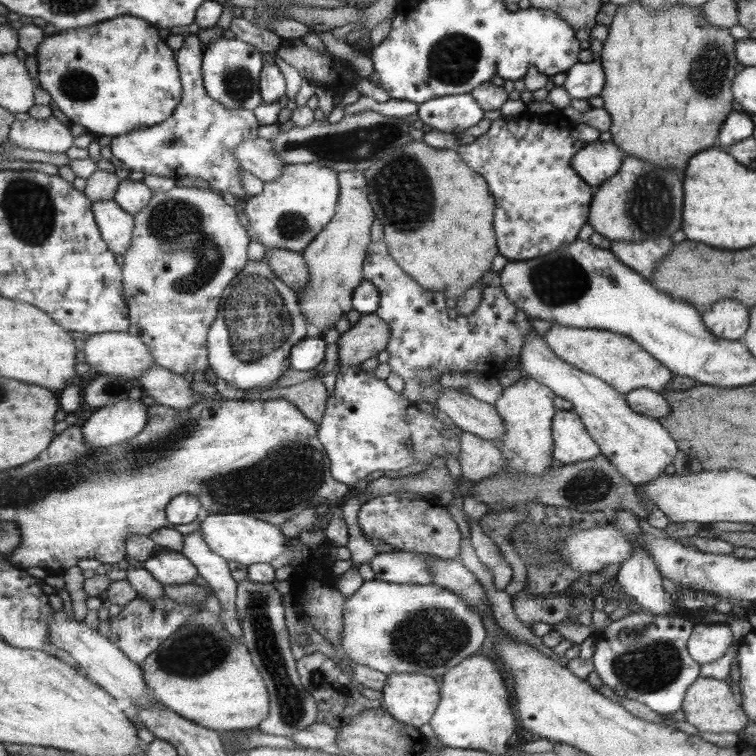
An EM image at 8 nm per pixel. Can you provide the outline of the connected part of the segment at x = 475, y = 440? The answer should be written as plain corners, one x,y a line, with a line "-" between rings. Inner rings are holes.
464,431
460,435
460,468
464,481
480,483
486,478
498,475
505,467
504,456
492,441

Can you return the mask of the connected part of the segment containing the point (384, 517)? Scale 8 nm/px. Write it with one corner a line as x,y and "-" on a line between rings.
396,491
374,497
361,506
357,521
359,529
364,536
382,540
385,544
407,552
434,554
446,560
450,558
456,559
460,552
462,536
459,527
446,506
442,506
432,493
414,496
402,491

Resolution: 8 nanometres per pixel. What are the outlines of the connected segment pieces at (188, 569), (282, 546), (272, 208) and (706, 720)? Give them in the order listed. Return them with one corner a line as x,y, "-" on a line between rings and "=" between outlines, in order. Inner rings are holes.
170,549
157,551
144,561
144,568
163,585
192,583
200,573
186,555
=
203,514
197,524
203,542
212,552
240,564
270,563
292,543
272,523
248,514
=
316,162
287,164
280,177
264,182
262,193
246,200
249,236
266,248
301,253
336,216
339,201
340,180
336,170
=
698,677
690,685
686,693
686,700
682,705
682,712
686,717
686,722
695,726
702,732
733,732
744,730
750,722
749,715
745,709
736,702
732,688
728,685
729,680
718,680
714,678

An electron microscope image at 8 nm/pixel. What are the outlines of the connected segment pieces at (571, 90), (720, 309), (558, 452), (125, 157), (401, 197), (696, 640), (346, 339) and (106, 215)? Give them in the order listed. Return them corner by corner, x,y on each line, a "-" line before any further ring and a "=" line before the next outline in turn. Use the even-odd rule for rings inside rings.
597,61
578,62
565,73
566,80
563,87
571,98
578,100
594,98
600,96
605,88
605,69
=
736,300
718,302
718,306
710,306
701,316
705,326
718,338
740,341
749,330
748,308
=
557,410
553,417
553,440
554,458
564,465
592,460
601,453
581,416
570,410
=
185,34
183,43
182,48
175,51
178,54
178,71
182,70
181,84
186,86
186,94
182,94
181,98
182,106
177,106
178,114
173,114
161,125
113,137
111,152
130,171
166,176
174,180
186,176
202,178
208,182
212,191
245,196
246,192
240,184
242,166
234,156
234,147
258,136
258,120
253,110
230,108
214,100
202,78
203,43
194,34
=
408,141
376,158
362,174
369,180
369,200
384,227
390,254
420,285
430,291
440,291
448,298
458,298
490,270
498,254
492,228
494,198
484,178
466,164
455,148
435,149
424,141
-
416,200
420,200
420,206
414,204
=
727,622
696,624
689,638
688,649
698,663
710,664
722,658
732,642
734,640
=
361,314
357,323
340,334
338,367
360,365
386,350
390,342
390,325
380,315
=
114,199
94,201
93,214
101,229
101,237
109,243
109,249
120,256
132,243
134,218
126,209
114,202

